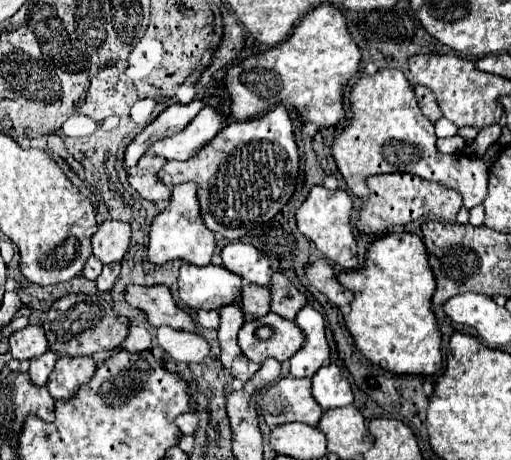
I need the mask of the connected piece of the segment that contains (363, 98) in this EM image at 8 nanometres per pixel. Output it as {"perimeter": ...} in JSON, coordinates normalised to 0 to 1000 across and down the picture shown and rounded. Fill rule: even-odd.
{"perimeter":[[[746,150],[734,163],[714,163],[695,176],[687,193],[687,267],[652,307],[648,333],[659,350],[667,380],[675,385],[683,411],[706,428],[722,428],[718,385],[738,376],[804,376],[824,389],[863,398],[906,424],[906,446],[914,454],[945,441],[953,415],[953,354],[945,341],[930,337],[871,337],[859,333],[847,285],[847,267],[828,250],[808,185],[777,150]]]}

